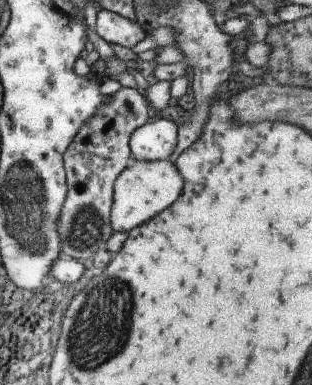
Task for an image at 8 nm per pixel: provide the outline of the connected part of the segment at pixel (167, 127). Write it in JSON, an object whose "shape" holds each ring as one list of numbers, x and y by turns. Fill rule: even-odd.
{"shape":[[172,119,144,122,129,135,127,144,132,161,166,160,174,149,177,129]]}

